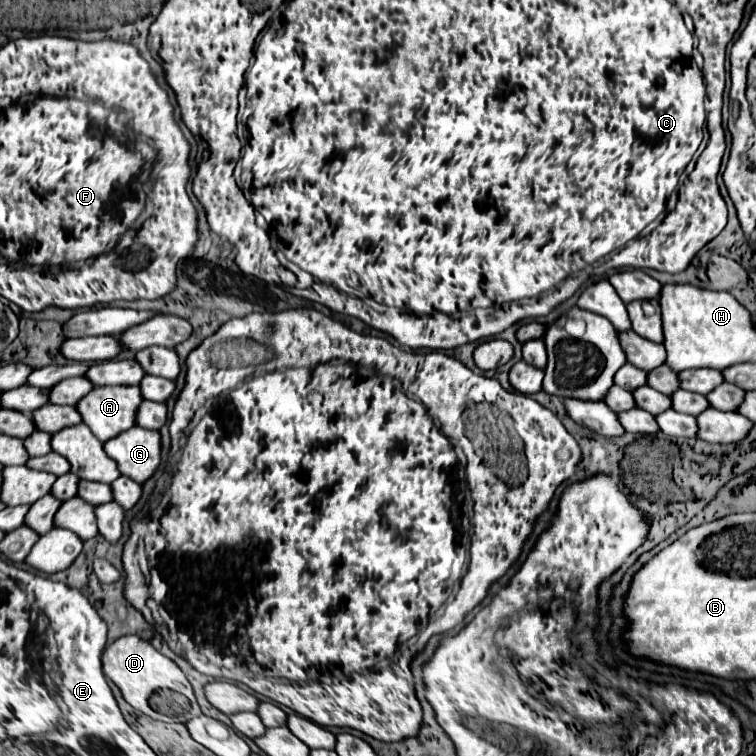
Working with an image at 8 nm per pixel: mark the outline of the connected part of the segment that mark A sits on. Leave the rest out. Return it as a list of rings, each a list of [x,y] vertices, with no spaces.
[[[130,385],[94,387],[76,409],[100,441],[108,441],[136,425],[142,393]]]

